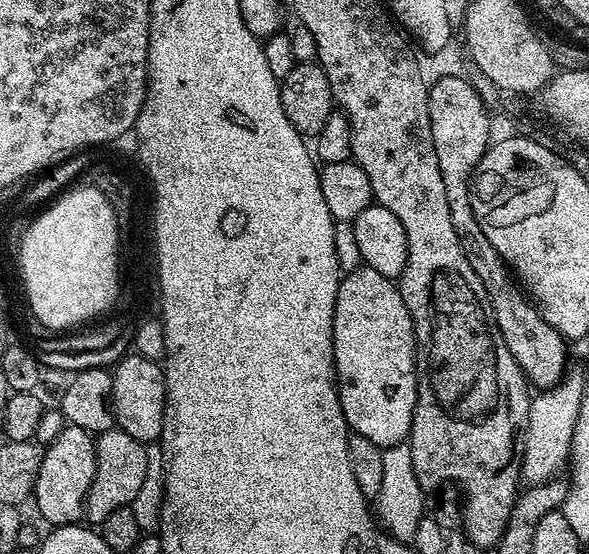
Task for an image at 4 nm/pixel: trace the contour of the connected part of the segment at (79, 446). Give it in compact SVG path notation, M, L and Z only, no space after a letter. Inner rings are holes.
M65 424L64 430L44 449L44 458L38 467L34 502L36 509L49 521L49 526L74 525L84 517L84 501L94 483L96 470L96 442L93 434L82 427Z

